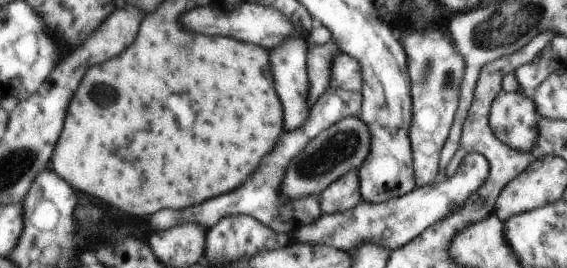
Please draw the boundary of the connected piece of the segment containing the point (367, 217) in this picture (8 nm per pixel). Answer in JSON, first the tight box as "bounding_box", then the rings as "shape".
{"bounding_box":[290,153,489,252],"shape":[[[477,153],[468,154],[458,171],[447,176],[446,180],[434,181],[432,186],[419,186],[412,192],[401,197],[390,198],[389,201],[369,203],[362,200],[354,209],[346,213],[321,214],[320,218],[310,226],[300,226],[290,236],[294,242],[310,242],[310,244],[326,244],[338,250],[350,252],[356,250],[366,242],[376,246],[387,247],[391,252],[401,246],[416,240],[429,226],[432,226],[461,210],[466,202],[473,197],[489,177],[489,162],[484,155]]]}

